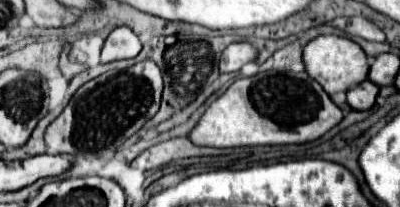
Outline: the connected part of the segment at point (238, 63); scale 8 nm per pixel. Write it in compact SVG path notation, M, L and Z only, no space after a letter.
M231 43L223 53L219 61L221 73L233 73L239 71L245 63L257 59L257 49L251 43Z

